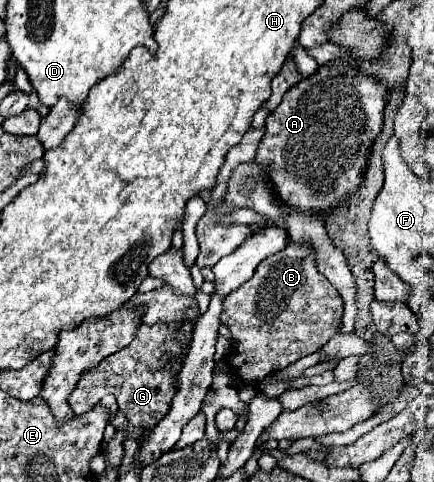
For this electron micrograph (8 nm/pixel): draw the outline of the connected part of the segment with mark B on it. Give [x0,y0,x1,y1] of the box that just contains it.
[220,245,344,385]

